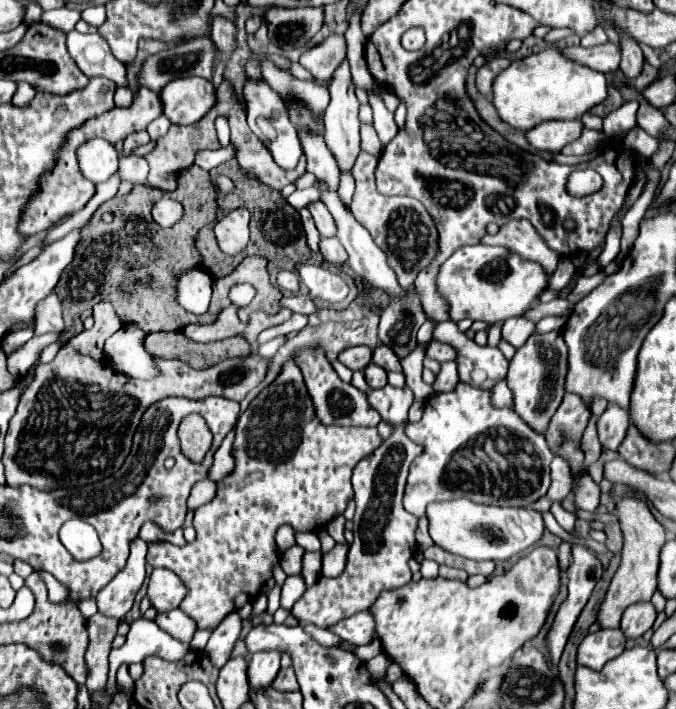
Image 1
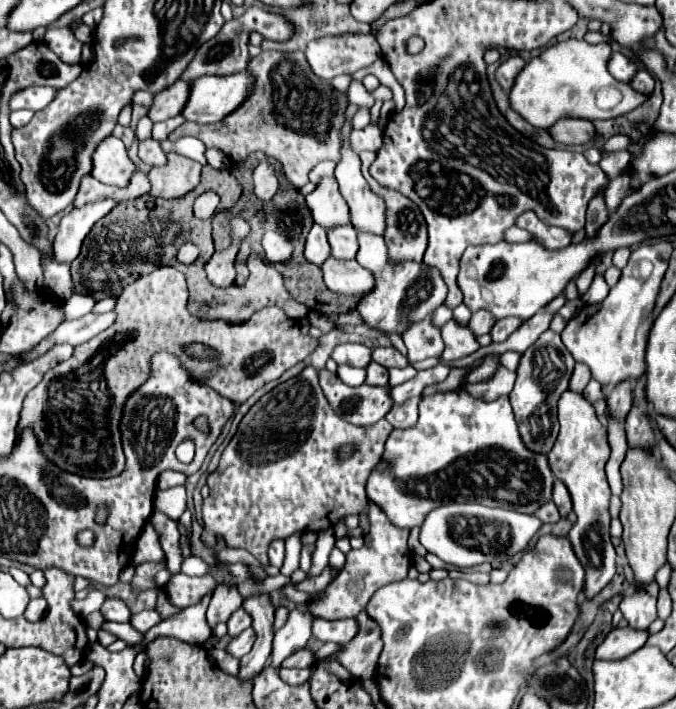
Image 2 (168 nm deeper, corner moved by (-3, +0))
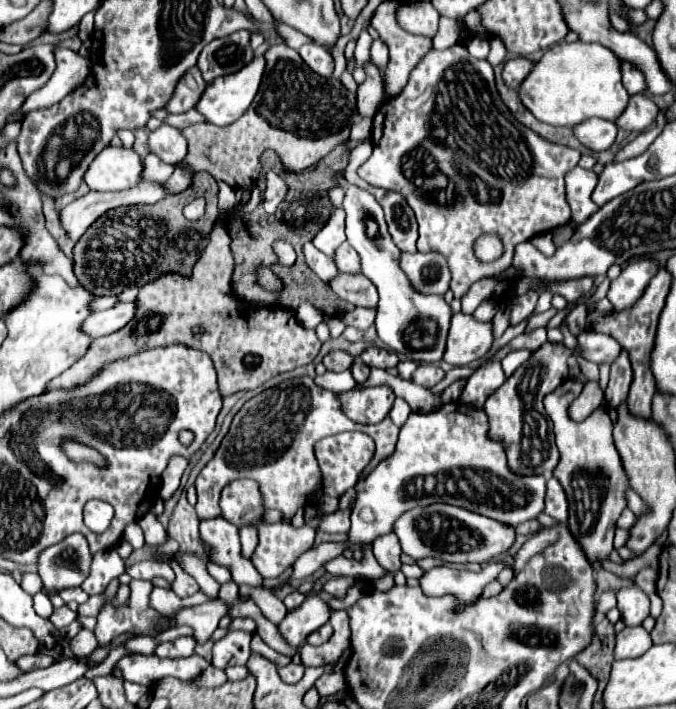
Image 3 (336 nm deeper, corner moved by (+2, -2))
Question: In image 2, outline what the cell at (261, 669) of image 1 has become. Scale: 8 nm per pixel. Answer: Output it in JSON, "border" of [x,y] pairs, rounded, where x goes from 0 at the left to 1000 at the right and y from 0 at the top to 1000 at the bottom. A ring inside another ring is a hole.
{"border":[[[433,859],[428,865],[425,879],[407,890],[404,918],[401,918],[401,941],[413,944],[416,935],[433,924],[439,915],[451,913],[460,898],[460,873],[463,867],[448,859]]]}

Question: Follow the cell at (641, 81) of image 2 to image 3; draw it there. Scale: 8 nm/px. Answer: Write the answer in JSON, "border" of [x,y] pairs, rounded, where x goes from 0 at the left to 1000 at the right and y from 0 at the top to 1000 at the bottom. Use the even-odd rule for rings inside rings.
{"border":[[[935,134],[923,159],[911,168],[911,176],[923,185],[950,188],[956,185],[973,162],[973,151],[953,134]]]}

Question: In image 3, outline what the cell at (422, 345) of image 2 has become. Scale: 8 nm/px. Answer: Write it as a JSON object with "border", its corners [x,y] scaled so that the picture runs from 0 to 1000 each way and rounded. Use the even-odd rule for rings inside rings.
{"border":[[[515,261],[512,281],[509,281],[509,298],[512,298],[515,343],[530,354],[530,360],[536,365],[536,385],[541,385],[541,391],[562,410],[559,444],[556,444],[556,453],[553,453],[562,481],[568,487],[574,487],[577,492],[583,492],[586,498],[601,501],[604,506],[651,509],[654,501],[657,501],[657,492],[660,492],[660,472],[663,472],[663,461],[666,461],[666,444],[669,444],[666,430],[657,425],[654,416],[624,416],[612,405],[607,405],[607,394],[601,394],[601,385],[589,374],[592,354],[589,354],[589,348],[583,346],[583,340],[574,329],[565,292],[559,289],[559,283],[544,269],[536,269],[530,264]],[[577,450],[583,450],[583,456],[577,456]],[[586,450],[592,450],[592,458],[598,458],[598,461],[580,461],[580,458],[586,458]],[[615,450],[633,450],[633,453],[642,456],[642,461],[645,461],[642,487],[612,492],[612,487],[598,481],[598,467],[609,456],[615,456]],[[586,464],[592,464],[592,467],[586,467]]]}

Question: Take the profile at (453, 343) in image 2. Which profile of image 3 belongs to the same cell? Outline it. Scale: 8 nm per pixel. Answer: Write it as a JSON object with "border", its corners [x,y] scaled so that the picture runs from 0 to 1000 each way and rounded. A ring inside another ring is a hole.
{"border":[[[675,441],[669,447],[657,509],[666,515],[692,515],[713,506],[731,484],[728,456],[704,453],[698,444]]]}

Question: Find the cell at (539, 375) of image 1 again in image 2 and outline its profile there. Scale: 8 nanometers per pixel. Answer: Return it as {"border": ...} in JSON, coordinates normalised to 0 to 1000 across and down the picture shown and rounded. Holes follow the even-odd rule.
{"border":[[[806,467],[774,501],[765,518],[765,537],[753,557],[762,591],[768,597],[768,611],[777,628],[791,639],[812,639],[827,608],[824,594],[824,566],[842,546],[842,535],[851,518],[851,506],[839,498],[830,475],[818,467]]]}

